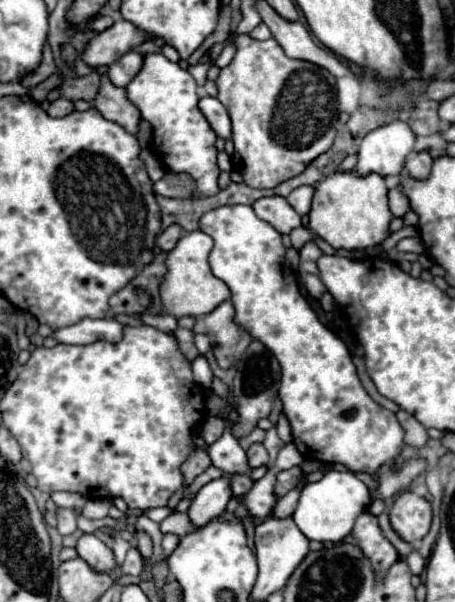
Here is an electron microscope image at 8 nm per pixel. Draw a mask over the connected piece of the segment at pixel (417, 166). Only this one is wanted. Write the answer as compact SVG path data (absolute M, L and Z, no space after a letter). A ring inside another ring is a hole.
M411 152L405 162L405 168L415 180L425 180L431 172L431 166L433 166L433 158L429 156L429 152Z

